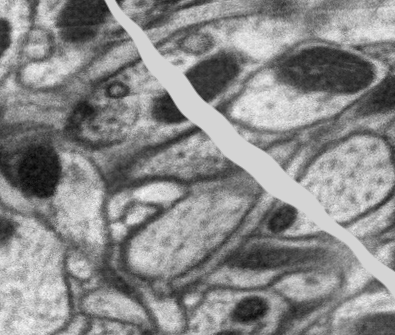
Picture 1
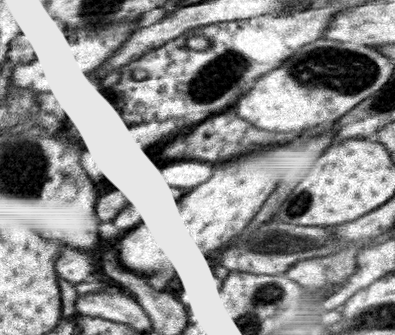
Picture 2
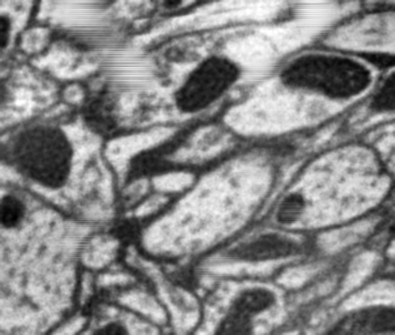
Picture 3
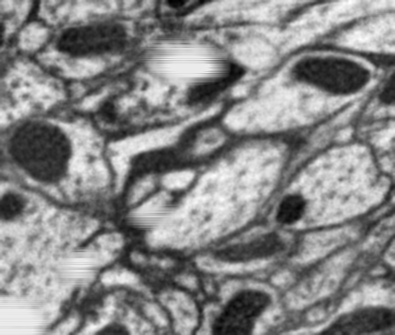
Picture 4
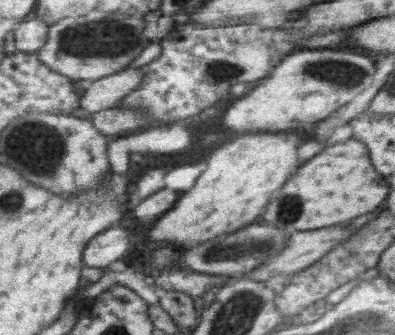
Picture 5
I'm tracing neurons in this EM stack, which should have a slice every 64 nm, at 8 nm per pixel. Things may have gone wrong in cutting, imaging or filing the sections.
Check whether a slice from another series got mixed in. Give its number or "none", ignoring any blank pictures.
none

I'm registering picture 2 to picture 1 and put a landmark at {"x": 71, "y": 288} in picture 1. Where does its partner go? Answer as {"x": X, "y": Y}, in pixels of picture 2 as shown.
{"x": 61, "y": 291}

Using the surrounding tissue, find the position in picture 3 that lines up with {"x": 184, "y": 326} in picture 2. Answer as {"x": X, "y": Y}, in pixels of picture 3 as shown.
{"x": 198, "y": 318}

